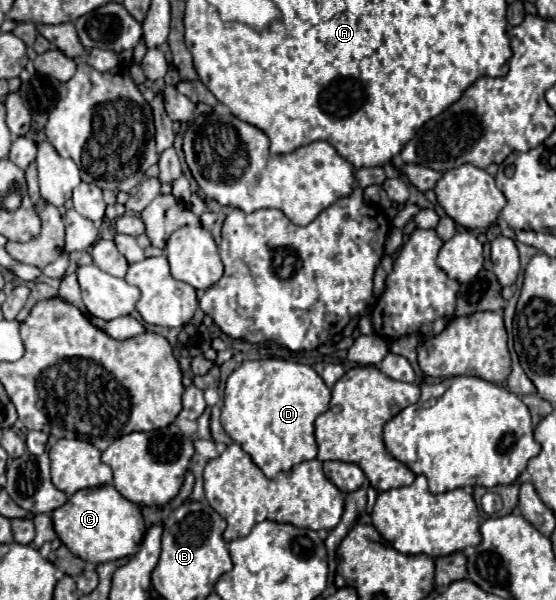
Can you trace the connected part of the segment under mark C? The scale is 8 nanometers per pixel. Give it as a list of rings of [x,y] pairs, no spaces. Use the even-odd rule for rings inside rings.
[[[112,485],[76,491],[62,507],[52,513],[52,521],[60,541],[76,557],[92,563],[108,563],[136,555],[146,533],[140,507],[124,499]]]

